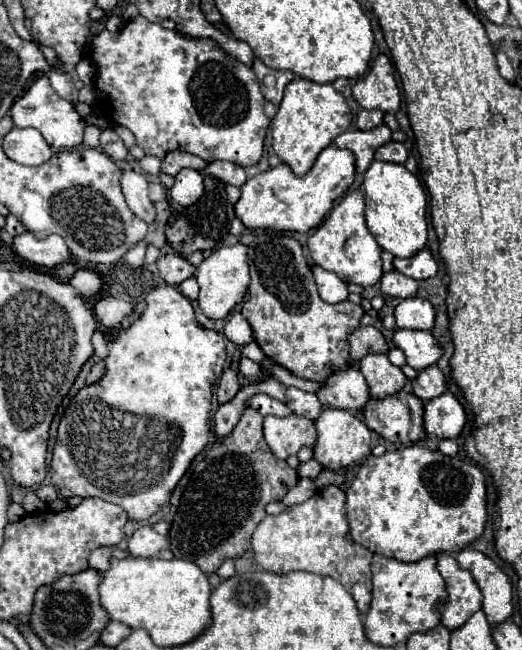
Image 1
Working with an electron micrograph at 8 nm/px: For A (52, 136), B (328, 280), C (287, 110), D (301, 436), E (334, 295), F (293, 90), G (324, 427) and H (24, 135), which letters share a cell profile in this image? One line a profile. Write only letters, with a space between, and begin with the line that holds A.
A
B E
C F
D
G
H

